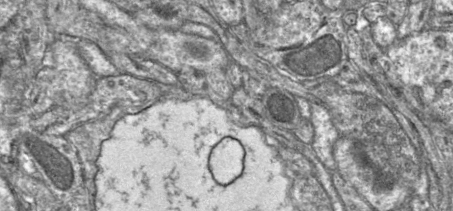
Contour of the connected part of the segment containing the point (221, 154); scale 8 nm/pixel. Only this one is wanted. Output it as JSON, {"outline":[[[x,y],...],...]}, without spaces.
{"outline":[[[231,137],[223,138],[211,151],[209,168],[220,185],[228,185],[238,178],[244,168],[245,150],[241,143]]]}

